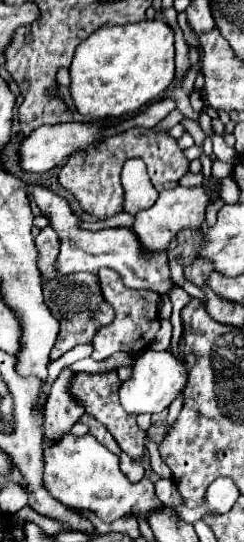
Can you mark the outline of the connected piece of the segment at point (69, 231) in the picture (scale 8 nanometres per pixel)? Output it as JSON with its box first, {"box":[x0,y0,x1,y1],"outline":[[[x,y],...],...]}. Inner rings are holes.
{"box":[33,185,175,295],"outline":[[[33,185],[33,201],[37,207],[49,217],[51,227],[57,231],[61,239],[61,253],[57,261],[57,269],[61,273],[77,273],[77,271],[91,271],[97,273],[101,267],[115,269],[123,283],[129,289],[151,289],[161,295],[169,295],[171,289],[175,287],[175,281],[171,277],[169,269],[169,259],[165,251],[147,251],[143,245],[139,245],[133,229],[129,227],[111,227],[111,229],[99,229],[99,231],[89,231],[81,229],[79,223],[81,219],[73,213],[71,205],[67,199],[57,195],[53,189],[43,187],[43,185]]]}

